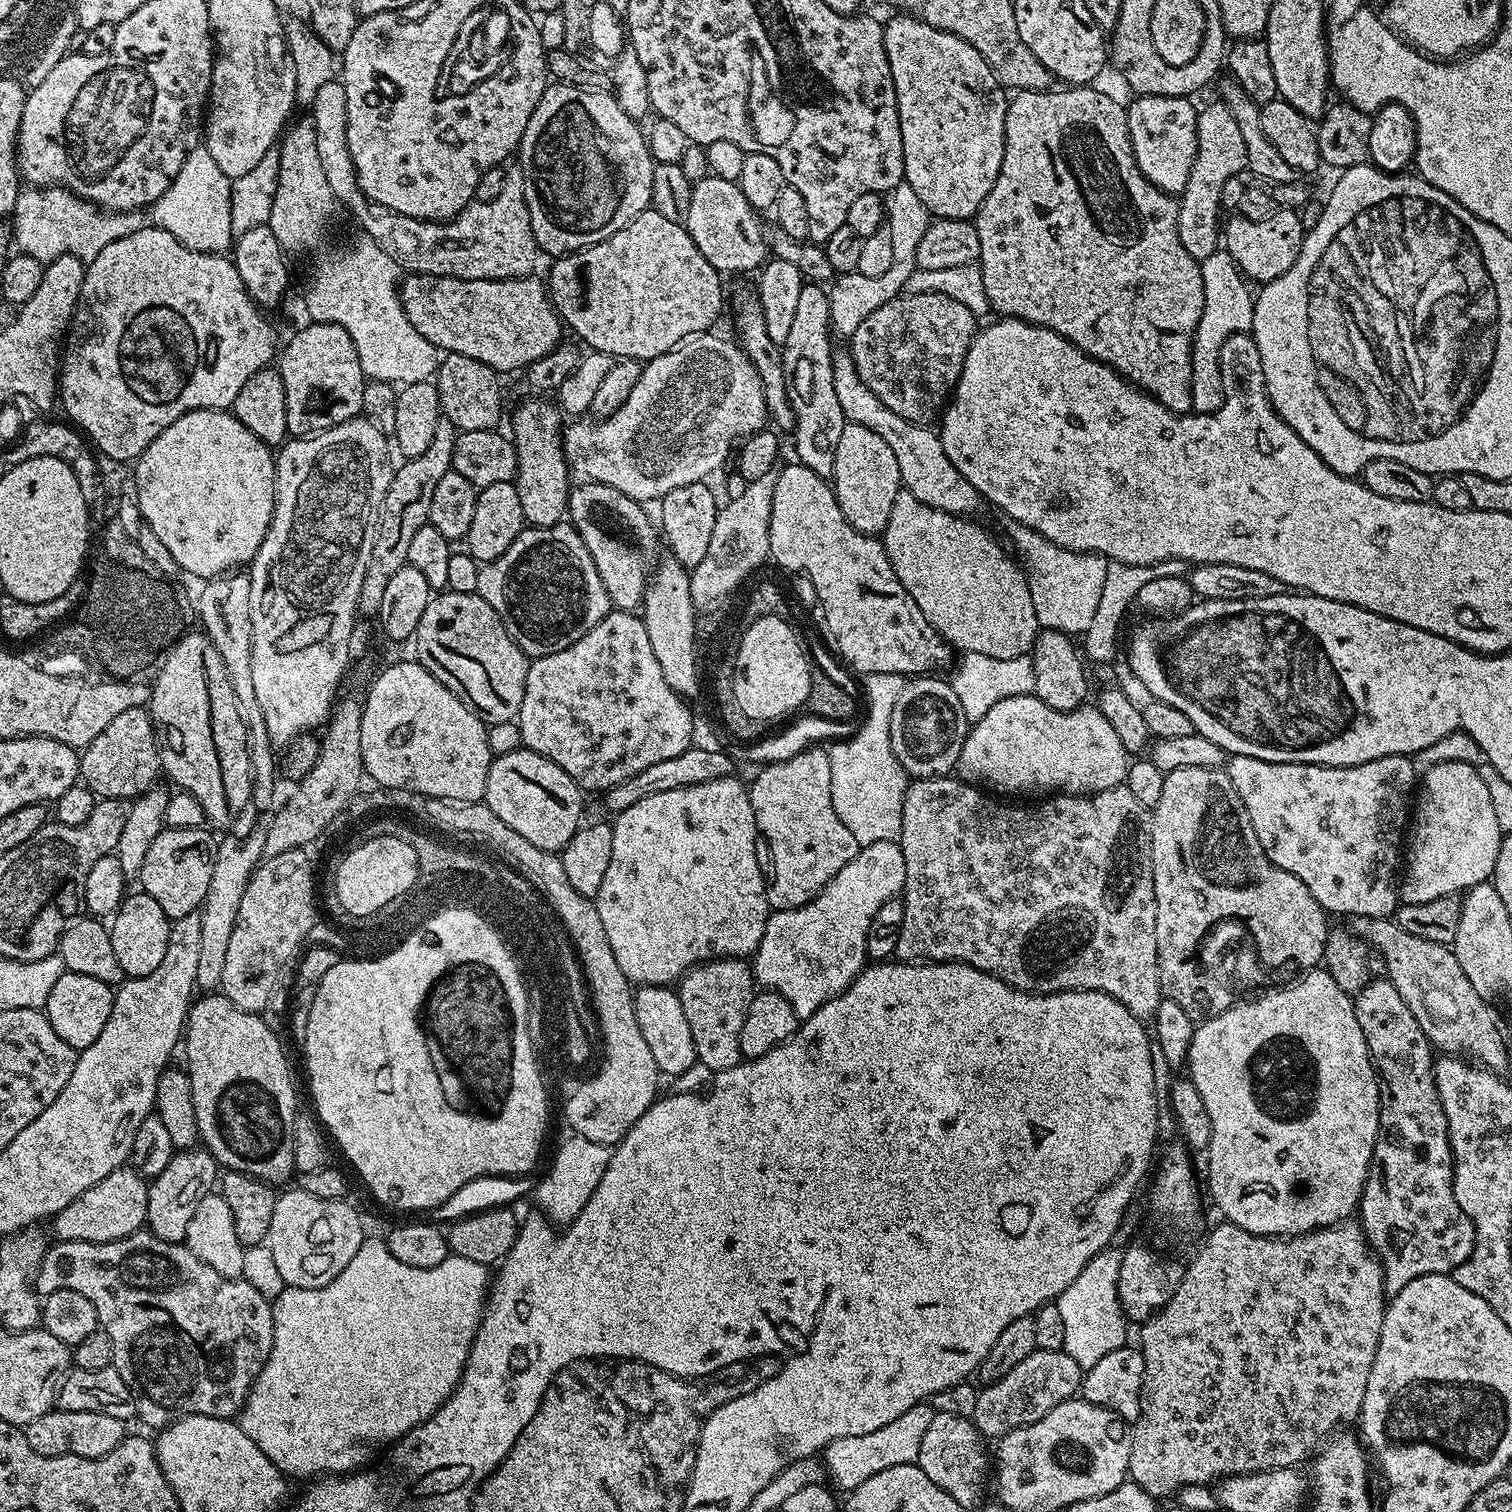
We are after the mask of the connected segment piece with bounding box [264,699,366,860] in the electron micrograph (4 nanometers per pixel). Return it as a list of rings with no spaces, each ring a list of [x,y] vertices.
[[[359,699],[342,700],[335,705],[323,729],[324,736],[319,739],[320,753],[314,766],[305,776],[299,777],[297,784],[300,785],[289,794],[288,801],[276,813],[271,813],[266,830],[264,860],[295,848],[307,849],[308,844],[317,843],[330,822],[338,818],[347,803],[361,791],[360,779],[366,776],[362,758],[364,705]]]

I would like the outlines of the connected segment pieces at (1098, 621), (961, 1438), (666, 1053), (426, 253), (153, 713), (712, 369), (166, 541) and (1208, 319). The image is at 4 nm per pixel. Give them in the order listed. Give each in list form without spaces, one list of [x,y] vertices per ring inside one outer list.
[[[1117,560],[1109,562],[1106,566],[1106,579],[1102,585],[1102,598],[1098,602],[1098,610],[1094,619],[1090,621],[1090,630],[1082,633],[1082,652],[1089,661],[1096,664],[1108,664],[1116,656],[1116,635],[1120,632],[1120,623],[1124,620],[1124,611],[1134,604],[1136,591],[1146,582],[1154,582],[1154,578],[1167,576],[1184,576],[1189,571],[1187,560],[1163,560],[1157,564],[1138,566],[1137,564],[1123,564]]]
[[[933,1413],[929,1429],[926,1430],[925,1437],[922,1438],[921,1449],[918,1454],[917,1464],[924,1474],[934,1482],[939,1489],[946,1491],[959,1505],[970,1508],[977,1500],[984,1482],[986,1466],[990,1460],[986,1458],[984,1448],[984,1438],[973,1426],[970,1418],[959,1418],[956,1414]]]
[[[662,984],[637,987],[634,992],[634,1018],[638,1018],[638,1030],[642,1030],[642,1038],[646,1038],[646,1046],[650,1046],[650,1055],[661,1074],[665,1077],[680,1076],[697,1067],[690,1022],[686,1022],[680,997],[671,987]]]
[[[333,79],[324,86],[318,88],[318,92],[314,94],[314,100],[310,105],[310,119],[312,121],[312,129],[314,134],[318,138],[318,155],[322,162],[322,170],[326,173],[326,179],[330,182],[330,190],[336,195],[337,201],[341,205],[344,204],[352,211],[354,219],[360,223],[359,231],[363,235],[369,236],[376,240],[376,245],[382,250],[386,250],[386,254],[390,254],[390,258],[394,258],[394,262],[398,262],[401,269],[407,270],[412,274],[419,274],[421,276],[453,276],[459,280],[519,280],[521,278],[528,278],[533,275],[532,267],[536,264],[536,256],[538,257],[538,249],[536,246],[536,239],[534,238],[534,230],[530,226],[530,210],[526,206],[526,194],[524,193],[524,179],[522,178],[522,170],[518,166],[509,167],[504,173],[504,185],[502,191],[498,194],[498,198],[490,198],[490,202],[482,202],[476,200],[473,203],[468,204],[458,213],[452,220],[419,220],[418,218],[410,218],[406,214],[401,212],[395,212],[390,210],[386,206],[381,204],[375,204],[373,200],[368,199],[365,196],[364,191],[360,188],[360,183],[356,177],[356,171],[354,170],[354,162],[350,158],[350,150],[346,146],[346,90],[343,83],[339,79]]]
[[[201,631],[192,632],[172,645],[161,661],[160,674],[151,685],[149,714],[157,727],[164,730],[164,742],[169,752],[161,753],[161,769],[176,783],[179,789],[199,800],[205,817],[218,826],[226,826],[241,814],[232,808],[228,800],[228,788],[224,788],[224,764],[220,764],[220,748],[216,748],[216,732],[212,732],[212,692],[208,692],[208,643],[212,640]]]
[[[701,334],[691,337],[685,340],[683,344],[670,349],[666,354],[647,361],[641,367],[638,386],[634,386],[634,390],[630,390],[630,398],[626,398],[626,402],[622,402],[622,406],[618,410],[614,410],[614,414],[597,420],[580,418],[575,422],[569,423],[572,425],[569,428],[567,425],[562,432],[564,437],[564,459],[567,460],[569,469],[573,473],[581,472],[584,475],[581,477],[585,481],[614,486],[614,490],[626,494],[631,500],[641,502],[649,502],[648,500],[652,500],[652,502],[659,502],[666,494],[670,494],[670,490],[674,490],[678,486],[690,486],[691,484],[707,481],[709,479],[707,476],[711,472],[716,472],[723,466],[724,459],[727,458],[728,451],[732,448],[732,443],[734,443],[734,448],[737,442],[743,441],[756,432],[765,431],[770,417],[766,406],[766,398],[762,394],[762,378],[758,378],[758,370],[754,370],[750,358],[735,339],[723,340],[720,336],[712,335]]]
[[[199,408],[193,412],[187,412],[182,418],[175,420],[150,446],[141,454],[134,464],[134,484],[136,480],[136,505],[140,507],[140,515],[143,523],[148,524],[154,534],[158,534],[159,541],[170,550],[181,573],[189,572],[192,576],[204,576],[203,578],[215,578],[231,573],[239,564],[251,565],[256,557],[256,552],[262,546],[262,538],[266,538],[268,527],[274,514],[274,502],[276,501],[276,457],[273,449],[264,444],[246,428],[231,411],[217,410],[215,408]]]
[[[1217,250],[1210,258],[1199,261],[1202,282],[1204,283],[1204,305],[1198,330],[1192,339],[1192,377],[1190,394],[1192,412],[1213,412],[1222,406],[1224,387],[1220,373],[1220,351],[1222,342],[1235,332],[1252,332],[1254,318],[1254,292],[1248,289],[1245,277],[1234,258],[1226,250]]]

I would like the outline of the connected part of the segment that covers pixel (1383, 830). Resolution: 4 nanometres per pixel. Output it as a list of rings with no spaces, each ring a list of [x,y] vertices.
[[[1229,755],[1226,760],[1228,777],[1234,782],[1234,790],[1238,790],[1238,798],[1242,798],[1242,806],[1246,806],[1246,814],[1250,814],[1250,826],[1254,826],[1254,834],[1258,834],[1258,842],[1262,842],[1262,850],[1274,866],[1294,874],[1294,878],[1302,878],[1306,882],[1306,890],[1314,894],[1314,898],[1329,914],[1337,912],[1340,916],[1369,916],[1370,918],[1391,917],[1398,907],[1398,869],[1402,864],[1402,845],[1406,840],[1406,829],[1410,824],[1410,805],[1413,803],[1412,787],[1417,787],[1418,775],[1411,759],[1406,756],[1387,756],[1374,758],[1374,762],[1362,762],[1345,768],[1331,768],[1325,764],[1275,764],[1262,758]]]

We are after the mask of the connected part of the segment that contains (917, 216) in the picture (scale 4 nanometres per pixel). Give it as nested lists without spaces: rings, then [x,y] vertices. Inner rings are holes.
[[[901,181],[898,187],[892,189],[886,200],[886,234],[894,253],[893,262],[887,272],[880,276],[864,275],[861,272],[841,273],[828,290],[828,301],[833,331],[850,338],[858,326],[874,311],[885,305],[893,297],[901,295],[904,284],[910,274],[916,270],[917,246],[922,240],[930,223],[930,213],[924,203],[918,198],[914,188],[908,181]]]

